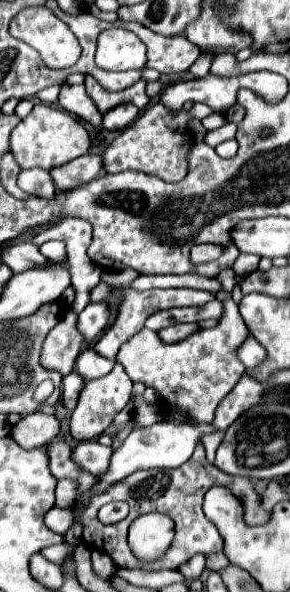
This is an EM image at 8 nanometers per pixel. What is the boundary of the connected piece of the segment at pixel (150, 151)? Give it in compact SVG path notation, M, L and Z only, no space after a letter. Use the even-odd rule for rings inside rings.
M153 104L149 106L127 130L123 130L105 150L103 154L103 166L105 172L123 172L123 170L141 170L141 172L149 172L155 174L159 178L163 178L165 182L177 182L183 180L187 176L187 154L189 148L195 142L183 142L187 134L193 136L193 132L189 130L187 122L191 118L203 120L207 116L209 108L203 106L203 112L197 108L197 112L191 110L177 110L177 116L167 110L163 104ZM179 146L185 146L185 150L181 150Z

